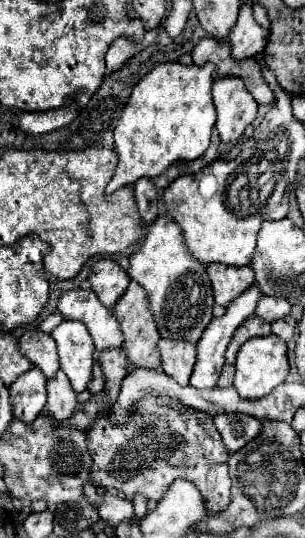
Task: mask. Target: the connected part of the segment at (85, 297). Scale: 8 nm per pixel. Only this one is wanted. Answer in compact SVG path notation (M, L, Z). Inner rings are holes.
M67 291L61 295L57 309L63 319L85 323L95 349L101 351L109 347L121 347L123 333L119 333L119 323L115 323L115 317L111 317L111 309L101 305L93 291Z

